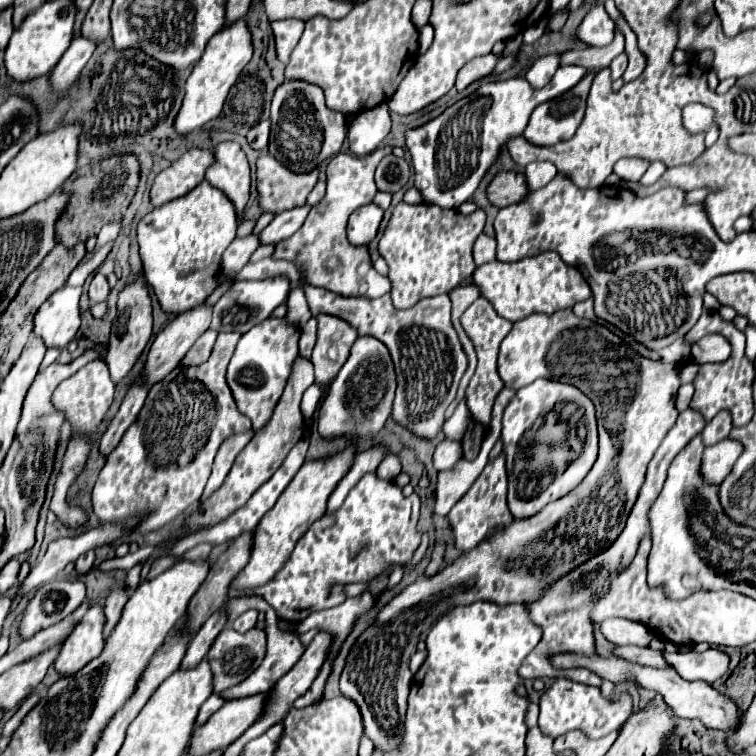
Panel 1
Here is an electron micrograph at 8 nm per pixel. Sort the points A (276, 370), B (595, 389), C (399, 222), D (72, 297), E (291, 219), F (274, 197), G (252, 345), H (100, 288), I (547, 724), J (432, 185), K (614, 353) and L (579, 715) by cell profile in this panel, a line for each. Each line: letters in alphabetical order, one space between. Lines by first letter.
A G
B K
C
D
E
F
H
I L
J

